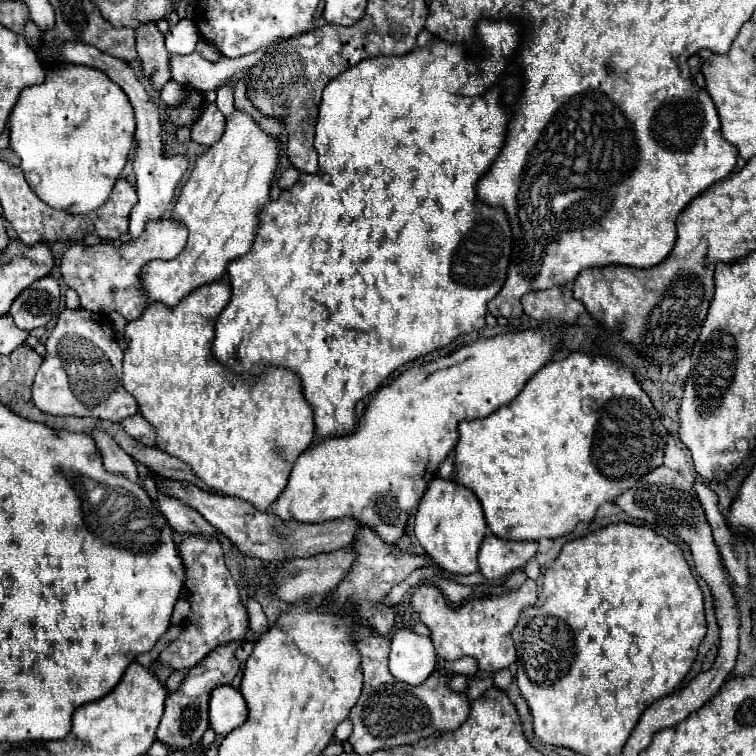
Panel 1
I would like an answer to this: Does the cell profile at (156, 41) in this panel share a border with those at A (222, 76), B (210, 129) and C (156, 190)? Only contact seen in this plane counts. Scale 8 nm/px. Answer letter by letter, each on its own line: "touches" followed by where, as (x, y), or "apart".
A: touches (169, 66)
B: apart
C: touches (140, 76)

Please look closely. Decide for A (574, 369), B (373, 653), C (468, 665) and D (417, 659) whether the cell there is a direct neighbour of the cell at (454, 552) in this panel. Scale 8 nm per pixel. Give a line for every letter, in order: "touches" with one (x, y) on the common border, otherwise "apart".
A: touches (477, 500)
B: apart
C: apart
D: apart

